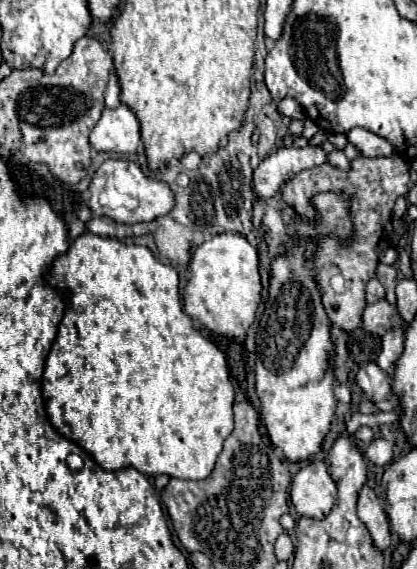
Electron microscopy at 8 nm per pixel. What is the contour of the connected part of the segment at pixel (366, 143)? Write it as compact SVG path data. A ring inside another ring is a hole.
M353 128L351 132L347 132L349 142L363 154L369 158L375 156L391 156L395 154L395 148L381 136L365 130L365 128Z

